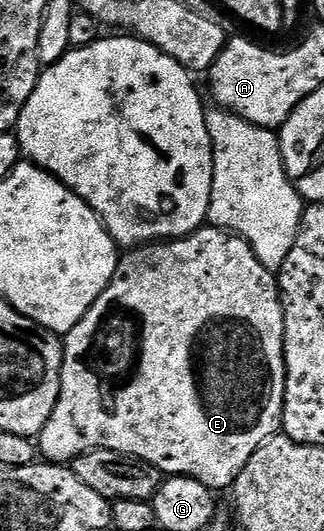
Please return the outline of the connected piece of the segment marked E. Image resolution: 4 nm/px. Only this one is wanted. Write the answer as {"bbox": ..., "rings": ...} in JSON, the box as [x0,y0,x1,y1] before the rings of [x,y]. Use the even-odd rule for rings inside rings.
{"bbox":[38,228,286,492],"rings":[[[201,228],[193,234],[175,240],[160,240],[155,244],[141,244],[129,249],[128,254],[116,263],[116,271],[112,282],[94,300],[92,307],[78,320],[78,324],[69,334],[63,335],[64,363],[62,364],[62,380],[60,381],[60,399],[50,416],[46,420],[46,428],[38,436],[38,450],[44,454],[49,463],[71,464],[78,456],[88,454],[92,450],[113,450],[126,452],[139,458],[145,458],[150,464],[160,469],[161,475],[193,478],[213,492],[227,491],[235,483],[236,477],[246,468],[250,456],[258,452],[258,448],[267,438],[272,437],[281,429],[284,420],[284,381],[286,368],[284,367],[284,309],[280,303],[280,288],[278,278],[273,271],[265,268],[254,256],[254,252],[238,237],[227,230],[215,228]],[[144,334],[144,343],[140,346],[140,367],[136,375],[121,388],[112,403],[104,402],[104,386],[100,378],[120,378],[124,370],[132,370],[136,362],[132,357],[136,350],[132,342],[136,342]]]}

